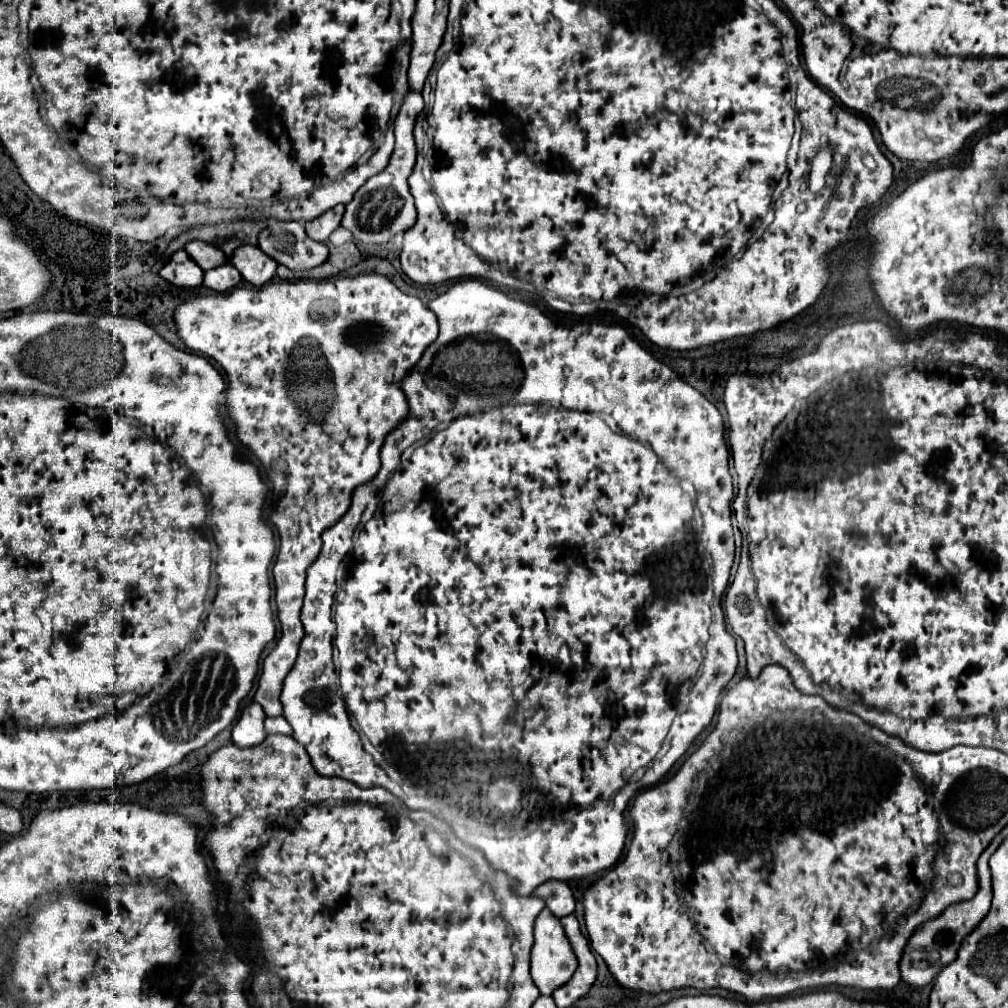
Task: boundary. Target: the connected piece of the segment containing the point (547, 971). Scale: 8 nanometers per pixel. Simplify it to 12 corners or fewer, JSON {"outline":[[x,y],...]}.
{"outline":[[557,917],[535,921],[531,977],[543,995],[565,985],[577,969]]}

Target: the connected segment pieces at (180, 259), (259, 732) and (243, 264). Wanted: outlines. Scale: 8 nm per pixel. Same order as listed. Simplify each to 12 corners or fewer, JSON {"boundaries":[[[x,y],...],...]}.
{"boundaries":[[[181,249],[161,269],[177,287],[199,287],[203,271]],[[259,703],[243,709],[233,727],[233,743],[251,747],[261,743],[265,713]],[[241,245],[231,265],[255,287],[275,275],[277,263],[259,247]]]}

